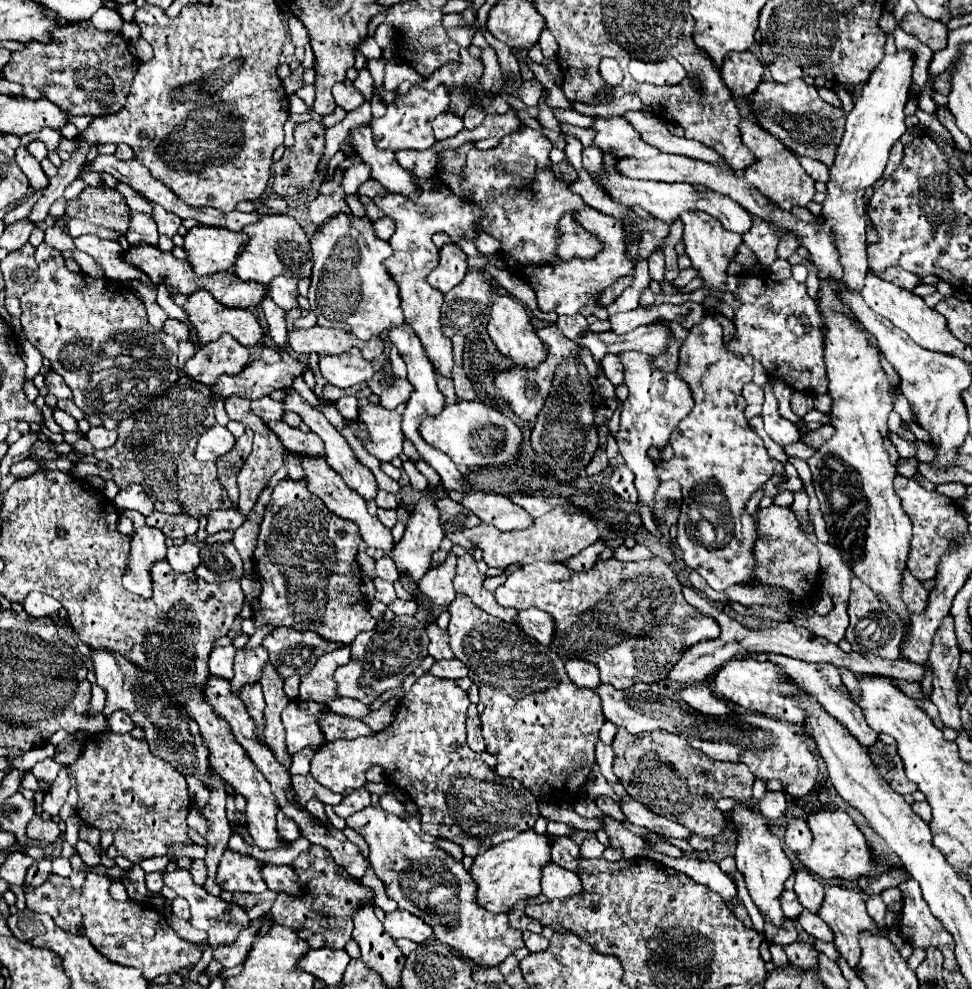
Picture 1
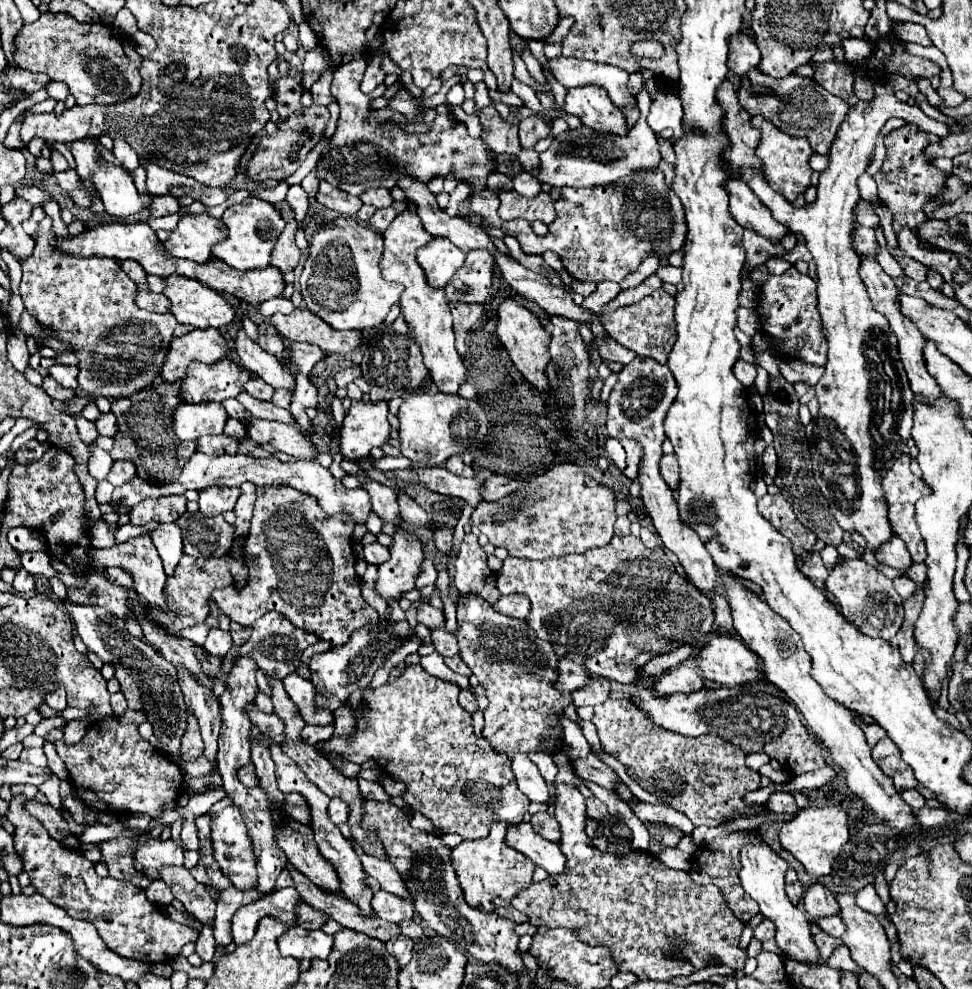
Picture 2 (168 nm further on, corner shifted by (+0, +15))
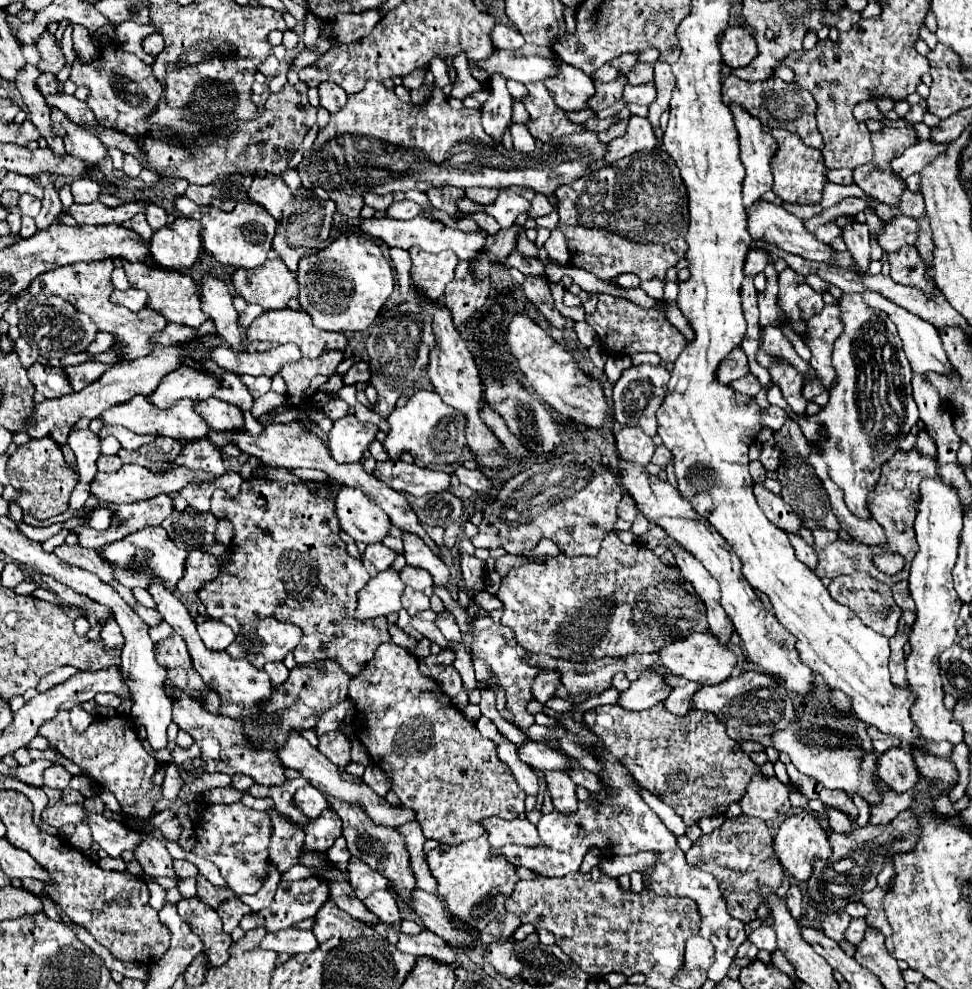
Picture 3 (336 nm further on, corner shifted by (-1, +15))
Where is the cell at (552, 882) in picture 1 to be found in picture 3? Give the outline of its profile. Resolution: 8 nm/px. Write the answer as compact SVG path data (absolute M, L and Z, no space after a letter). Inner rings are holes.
M491 817L483 821L485 829L489 831L489 843L491 847L503 847L503 845L523 845L523 847L539 847L543 845L539 841L537 827L529 823L525 817L517 817L513 821L505 821L499 817Z

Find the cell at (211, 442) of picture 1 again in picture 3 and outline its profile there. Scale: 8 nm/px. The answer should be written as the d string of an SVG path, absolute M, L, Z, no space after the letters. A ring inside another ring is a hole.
M137 395L127 403L121 403L121 405L107 409L101 415L101 419L103 419L103 425L123 425L139 435L165 435L165 437L173 437L173 439L187 443L193 439L207 437L207 433L211 431L207 421L203 421L203 417L199 417L199 413L195 413L195 405L197 405L197 401L181 399L179 403L175 403L169 409L157 409L155 405L151 405L151 401L147 401L147 397Z

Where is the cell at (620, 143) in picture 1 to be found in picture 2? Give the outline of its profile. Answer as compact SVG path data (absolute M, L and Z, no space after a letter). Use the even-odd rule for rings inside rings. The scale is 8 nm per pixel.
M584 85L568 89L564 99L564 111L576 115L582 125L604 133L628 133L624 115L610 101L608 93L598 85Z

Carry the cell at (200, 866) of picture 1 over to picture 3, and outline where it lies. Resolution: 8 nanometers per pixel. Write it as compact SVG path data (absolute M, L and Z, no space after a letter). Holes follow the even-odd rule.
M177 859L177 861L173 861L173 867L175 867L175 873L179 875L179 877L197 877L197 867L193 865L193 863L189 863L189 861L183 861L183 859Z

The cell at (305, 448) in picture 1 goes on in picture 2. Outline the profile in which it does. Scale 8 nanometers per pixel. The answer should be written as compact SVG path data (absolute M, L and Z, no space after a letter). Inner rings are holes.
M242 391L238 397L236 397L236 401L240 401L254 417L258 417L258 419L268 419L268 421L282 421L282 423L294 423L294 419L292 419L292 415L290 415L290 411L288 409L280 409L280 407L276 407L276 405L272 405L270 401L258 401L258 399L254 399L254 397L250 397L246 391Z

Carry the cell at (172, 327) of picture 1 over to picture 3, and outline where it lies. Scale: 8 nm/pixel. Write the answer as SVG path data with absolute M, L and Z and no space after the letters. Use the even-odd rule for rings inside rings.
M127 289L127 291L115 291L111 293L111 301L115 301L117 305L123 305L131 311L141 311L147 307L147 293L139 291L139 289Z

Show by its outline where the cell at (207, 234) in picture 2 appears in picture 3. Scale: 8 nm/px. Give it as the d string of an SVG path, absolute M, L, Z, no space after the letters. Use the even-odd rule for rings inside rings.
M179 217L159 229L149 241L151 259L167 269L191 267L203 253L199 241L199 221Z

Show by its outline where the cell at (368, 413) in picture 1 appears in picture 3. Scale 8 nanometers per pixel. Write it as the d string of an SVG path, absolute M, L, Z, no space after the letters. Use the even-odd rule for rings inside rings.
M355 415L341 417L333 423L333 429L329 431L329 451L337 463L359 461L369 449L371 441L375 441L377 431L379 429L373 423L359 423Z

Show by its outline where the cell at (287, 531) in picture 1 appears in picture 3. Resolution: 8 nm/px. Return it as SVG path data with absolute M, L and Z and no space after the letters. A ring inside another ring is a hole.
M251 477L241 485L241 493L237 497L229 497L221 489L215 489L211 497L211 513L219 519L227 517L235 529L231 541L231 561L221 567L217 579L209 581L197 593L213 619L231 615L241 625L245 625L263 617L275 617L279 621L295 623L303 629L303 639L293 651L299 665L321 659L335 659L351 675L359 673L365 661L371 661L375 649L391 639L385 617L359 621L353 615L357 605L357 593L359 589L363 589L363 585L367 585L369 573L359 559L347 555L345 543L343 539L339 539L339 521L329 501L311 497L311 491L305 485L263 481Z

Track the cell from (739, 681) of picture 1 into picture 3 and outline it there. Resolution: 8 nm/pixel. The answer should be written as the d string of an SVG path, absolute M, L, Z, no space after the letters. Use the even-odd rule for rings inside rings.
M691 633L689 637L675 641L673 645L661 649L661 663L673 671L675 675L681 675L689 681L701 683L701 685L715 685L731 677L731 669L737 665L737 659L729 647L719 645L719 639L711 633Z

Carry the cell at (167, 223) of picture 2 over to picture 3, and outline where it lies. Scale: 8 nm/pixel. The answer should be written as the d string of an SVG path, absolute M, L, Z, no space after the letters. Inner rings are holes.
M135 215L133 219L129 219L127 223L125 223L125 227L127 229L133 229L133 231L137 231L145 241L149 241L151 239L151 235L153 235L153 231L151 231L151 227L149 227L149 223L147 223L147 219L145 219L145 215Z

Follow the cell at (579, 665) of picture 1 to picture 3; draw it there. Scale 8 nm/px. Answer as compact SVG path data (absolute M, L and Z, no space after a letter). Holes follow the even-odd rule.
M545 669L533 683L533 697L539 703L547 703L555 697L557 687L561 685L561 673L557 669Z

